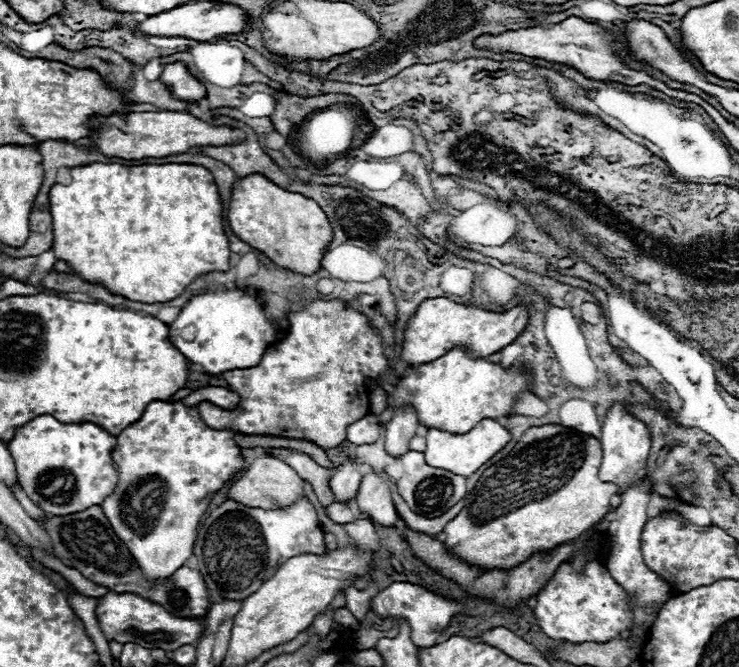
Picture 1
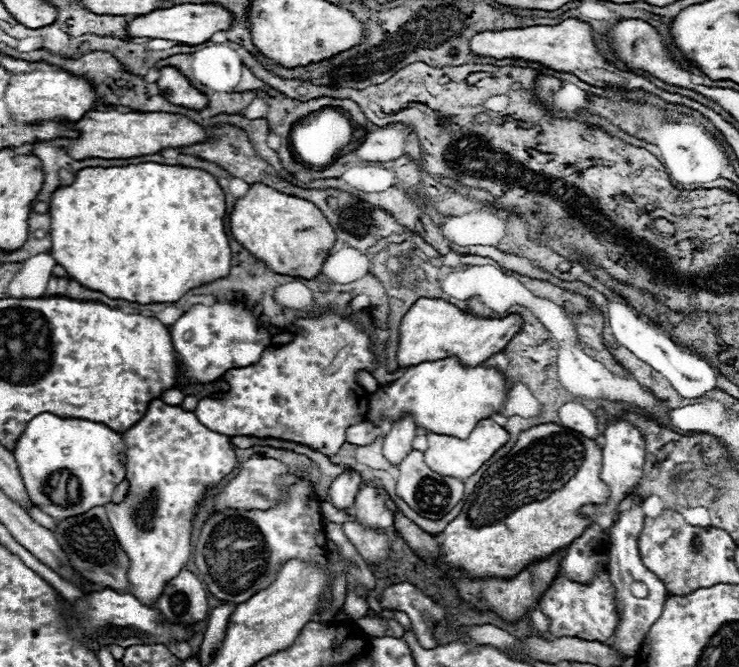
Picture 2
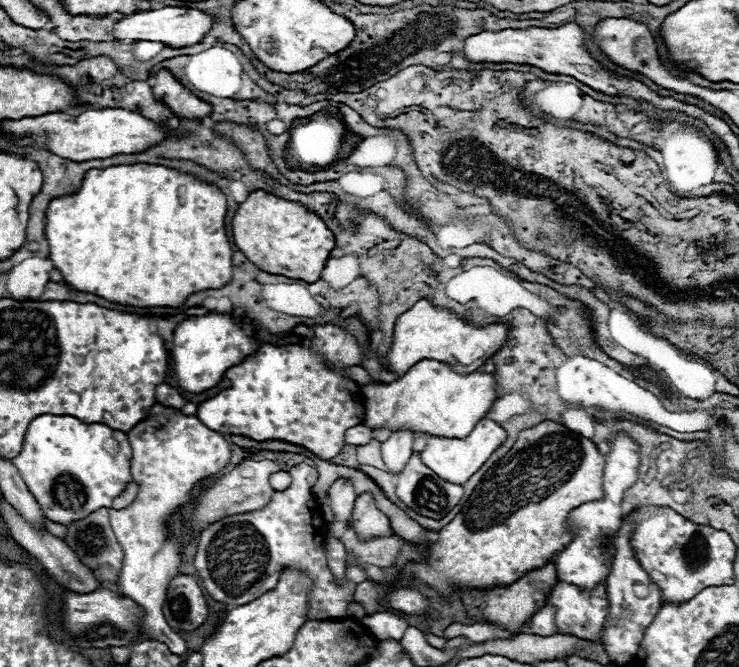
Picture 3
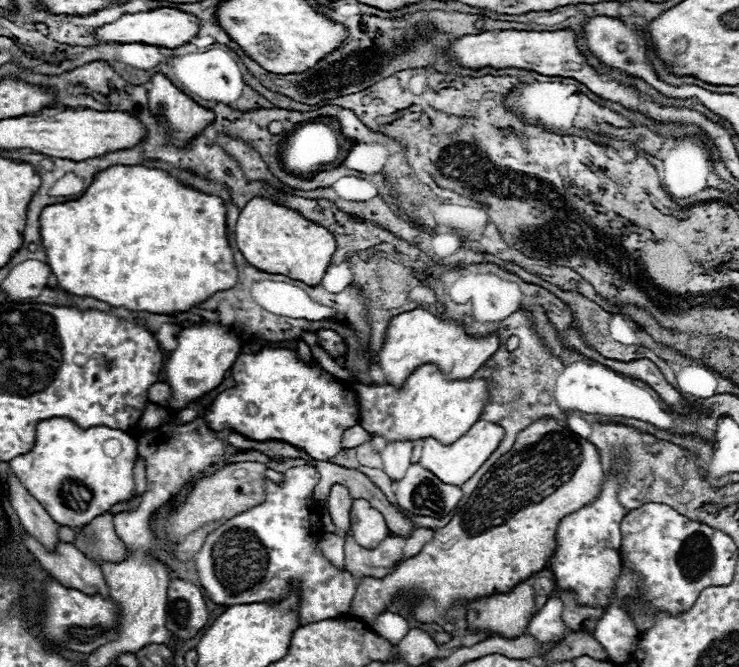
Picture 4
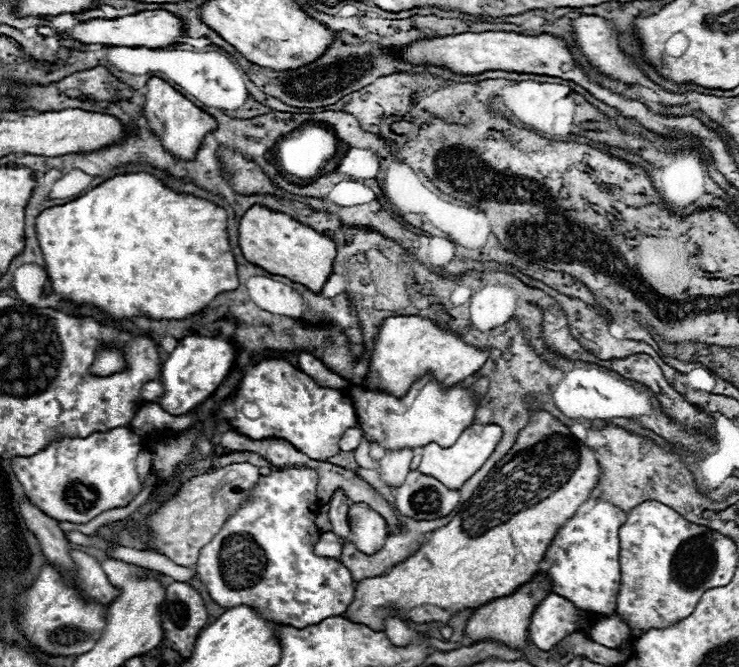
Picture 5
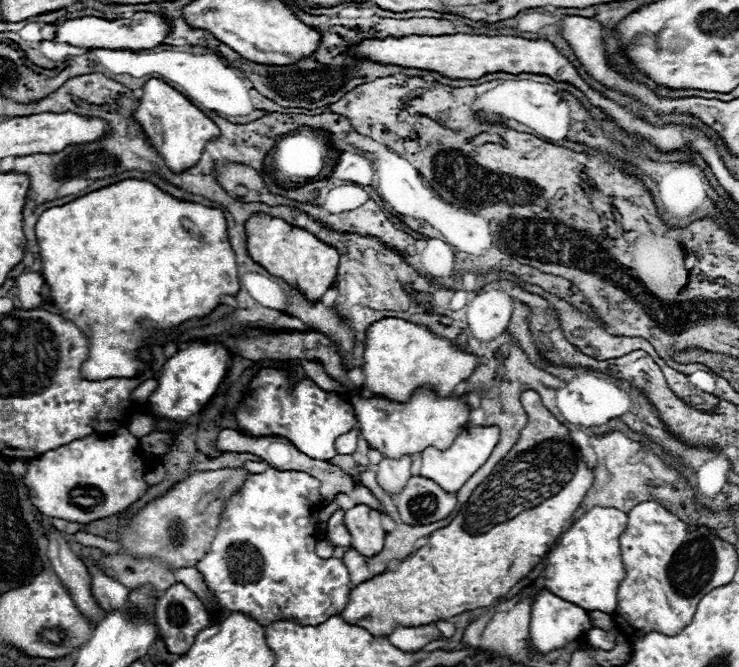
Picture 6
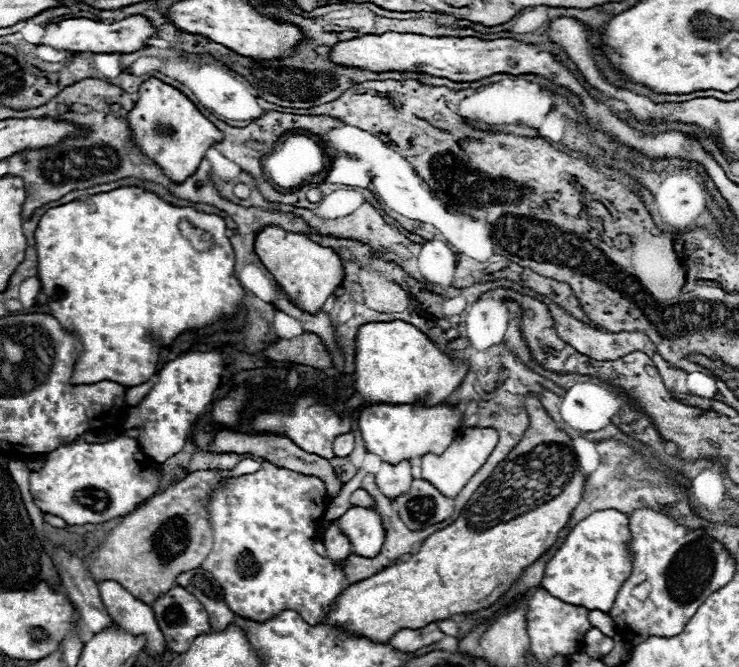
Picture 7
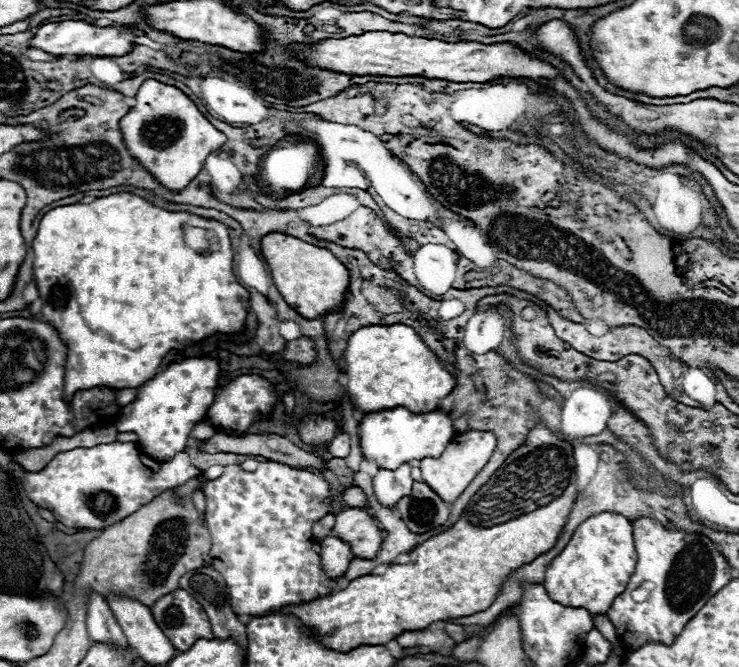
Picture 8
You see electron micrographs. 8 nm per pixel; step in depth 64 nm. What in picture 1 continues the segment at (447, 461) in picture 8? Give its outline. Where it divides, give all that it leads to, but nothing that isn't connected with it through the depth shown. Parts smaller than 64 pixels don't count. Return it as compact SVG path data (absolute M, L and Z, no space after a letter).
M486 418L482 422L478 422L468 434L464 436L456 436L456 434L448 434L448 432L442 432L442 430L436 430L436 428L430 428L428 434L426 434L426 450L424 450L424 456L426 456L426 462L428 466L432 468L442 468L442 470L448 470L452 474L458 474L458 476L464 476L468 478L470 474L474 474L484 462L488 462L496 452L500 452L508 442L510 442L510 432L506 428L502 428L496 420L492 418Z

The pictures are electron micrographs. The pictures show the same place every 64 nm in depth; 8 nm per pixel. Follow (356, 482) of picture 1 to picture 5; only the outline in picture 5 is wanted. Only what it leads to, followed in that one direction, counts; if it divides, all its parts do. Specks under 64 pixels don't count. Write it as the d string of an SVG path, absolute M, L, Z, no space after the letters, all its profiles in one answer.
M336 490L336 494L330 500L330 524L332 524L332 532L348 542L350 538L350 526L348 526L348 506L344 504L344 492Z

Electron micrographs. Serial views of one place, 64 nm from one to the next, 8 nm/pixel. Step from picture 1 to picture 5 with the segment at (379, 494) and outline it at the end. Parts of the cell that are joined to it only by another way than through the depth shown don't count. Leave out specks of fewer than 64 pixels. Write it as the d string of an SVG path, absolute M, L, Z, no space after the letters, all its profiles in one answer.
M364 502L352 504L348 508L348 526L354 534L354 546L364 554L374 554L380 550L388 536L384 518Z

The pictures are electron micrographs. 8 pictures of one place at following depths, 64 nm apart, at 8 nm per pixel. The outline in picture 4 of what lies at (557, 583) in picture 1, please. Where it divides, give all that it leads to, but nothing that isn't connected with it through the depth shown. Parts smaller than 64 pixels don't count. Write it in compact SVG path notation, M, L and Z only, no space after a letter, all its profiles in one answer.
M556 592L558 598L564 598L564 622L572 626L572 632L588 632L596 628L596 622L602 618L602 608L590 608L590 606L578 606L574 596L570 592Z

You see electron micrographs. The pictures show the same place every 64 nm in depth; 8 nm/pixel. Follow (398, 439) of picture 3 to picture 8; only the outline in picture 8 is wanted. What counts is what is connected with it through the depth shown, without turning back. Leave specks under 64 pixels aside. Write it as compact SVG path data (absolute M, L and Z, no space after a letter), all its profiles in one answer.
M410 464L396 470L380 470L374 476L374 494L382 506L394 508L400 498L412 492L412 484L414 480L410 478Z

